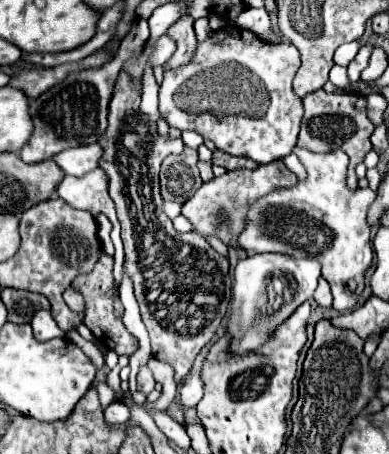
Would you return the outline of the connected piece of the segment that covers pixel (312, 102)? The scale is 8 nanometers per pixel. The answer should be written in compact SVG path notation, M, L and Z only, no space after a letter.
M315 91L313 95L307 95L303 99L305 105L305 115L301 123L301 135L297 141L297 147L309 149L313 153L327 153L333 149L343 149L347 151L350 164L347 171L347 187L355 191L357 187L357 177L355 177L355 165L363 161L367 151L371 151L371 133L373 125L369 123L369 117L365 115L365 97L363 95L339 95L339 93L325 93L325 91Z

